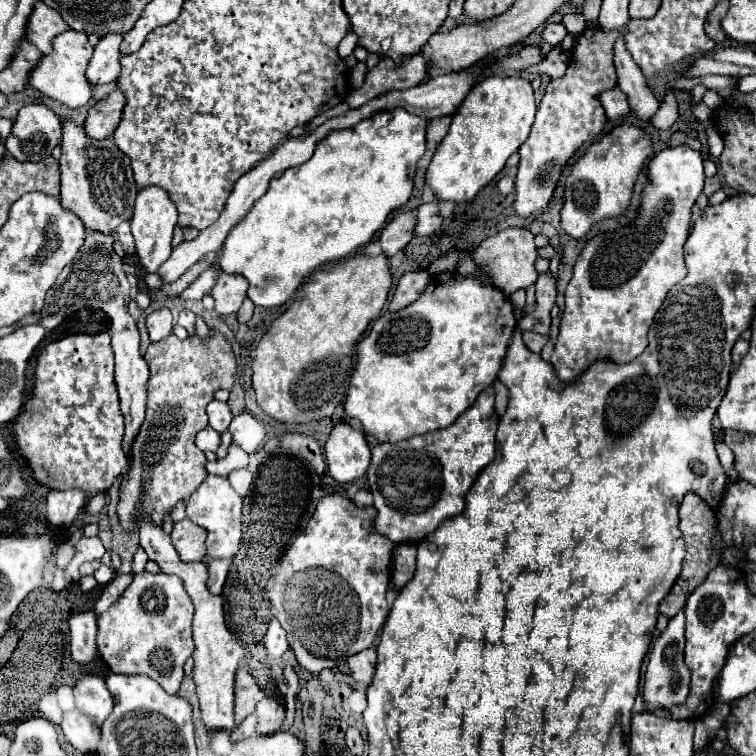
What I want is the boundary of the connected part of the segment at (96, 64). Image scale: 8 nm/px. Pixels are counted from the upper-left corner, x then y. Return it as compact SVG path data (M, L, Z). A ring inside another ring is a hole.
M108 34L100 38L100 42L94 46L94 54L86 68L86 78L90 84L108 84L118 80L120 42L122 42L122 34Z

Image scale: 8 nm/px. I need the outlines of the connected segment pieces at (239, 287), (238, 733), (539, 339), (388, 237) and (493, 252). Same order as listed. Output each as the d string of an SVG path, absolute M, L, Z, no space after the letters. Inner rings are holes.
M220 272L214 288L212 288L212 298L216 300L216 312L218 314L234 314L238 312L238 308L242 306L244 298L246 298L246 290L248 290L248 282L244 282L244 278L240 278L238 274L224 274Z
M248 716L242 724L238 724L236 726L236 730L232 732L232 742L242 742L242 740L246 740L246 738L250 738L250 736L254 736L256 734L256 716Z
M524 332L522 338L524 338L526 348L532 350L532 352L536 352L536 354L540 354L542 346L548 342L548 338L544 334L536 334L536 332Z
M400 212L384 230L380 236L382 250L388 258L392 258L398 250L402 250L410 238L414 236L416 228L416 216L412 212Z
M506 228L496 236L480 242L478 248L472 248L472 260L476 264L484 264L488 268L492 282L508 296L518 288L526 288L536 282L538 278L538 272L534 270L536 256L538 254L534 246L534 234L528 228Z

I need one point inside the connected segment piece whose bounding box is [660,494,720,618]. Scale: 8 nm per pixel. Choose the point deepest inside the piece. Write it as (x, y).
(698, 525)

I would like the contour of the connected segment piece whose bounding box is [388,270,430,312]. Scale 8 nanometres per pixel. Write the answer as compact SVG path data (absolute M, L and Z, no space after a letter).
M426 270L406 272L396 286L396 292L392 296L392 302L388 304L388 310L396 312L396 310L402 310L404 306L412 304L424 292L424 288L428 286L428 280L430 280L430 274Z

